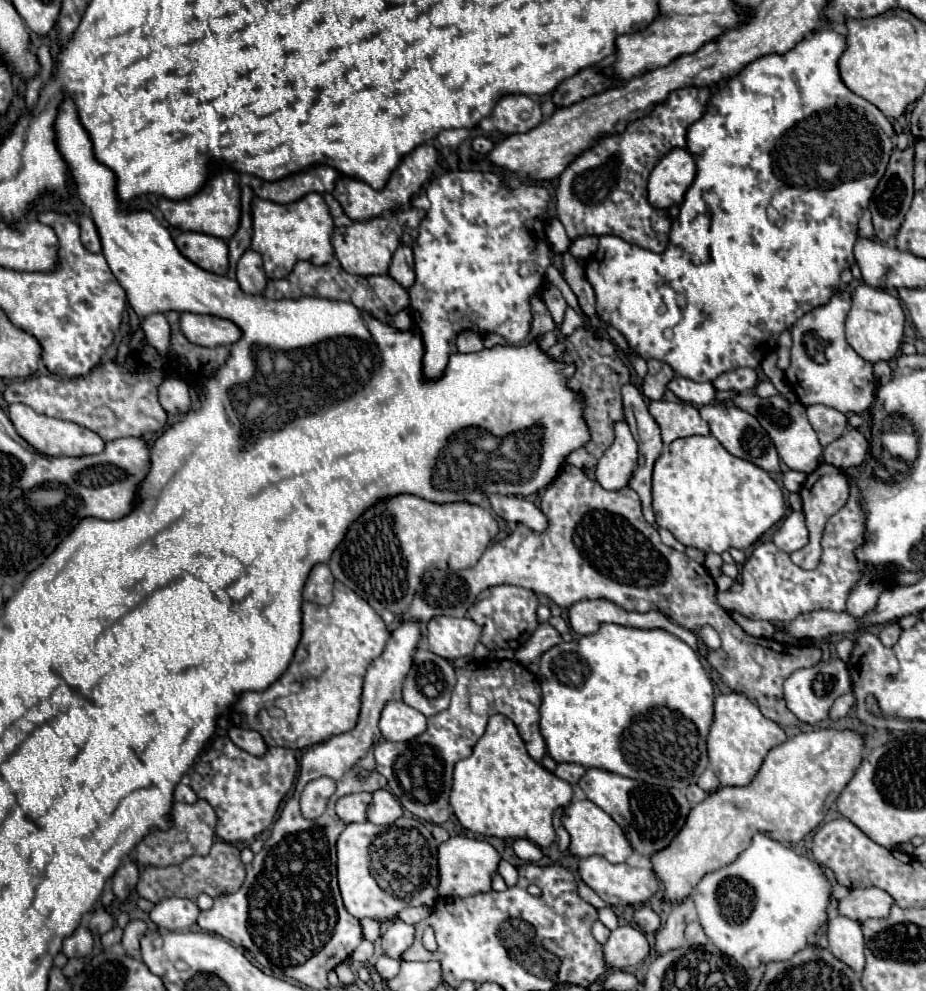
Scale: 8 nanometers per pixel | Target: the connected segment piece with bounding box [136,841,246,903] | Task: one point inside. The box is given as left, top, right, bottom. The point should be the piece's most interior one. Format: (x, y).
(221, 871)

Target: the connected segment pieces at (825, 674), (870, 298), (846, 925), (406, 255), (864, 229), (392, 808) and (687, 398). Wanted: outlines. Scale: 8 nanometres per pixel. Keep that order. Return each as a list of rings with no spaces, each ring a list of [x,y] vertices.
[[[828,659],[828,661],[820,661],[818,665],[810,667],[810,669],[794,671],[784,683],[784,701],[786,701],[786,707],[798,717],[798,721],[814,725],[828,717],[832,703],[840,695],[850,693],[850,691],[852,691],[852,685],[850,685],[850,675],[848,675],[846,663],[840,659]]]
[[[858,285],[852,293],[852,309],[846,317],[846,341],[852,349],[866,361],[890,361],[900,351],[900,341],[904,335],[904,309],[898,297],[888,291],[874,289],[868,285]]]
[[[834,917],[828,921],[828,951],[856,973],[864,969],[864,937],[858,921]]]
[[[400,247],[390,263],[388,275],[394,277],[394,281],[398,281],[404,289],[414,285],[414,259],[412,259],[412,249],[410,247]]]
[[[868,211],[862,213],[858,227],[858,235],[860,237],[874,237],[874,229],[872,229],[872,216]]]
[[[378,789],[372,793],[372,803],[368,807],[368,819],[376,825],[392,825],[402,817],[402,805],[394,799],[394,795],[386,789]]]
[[[674,377],[670,383],[668,383],[668,389],[684,403],[690,403],[690,405],[708,405],[708,403],[714,403],[714,387],[712,383],[696,383],[692,379],[686,379],[686,377]]]

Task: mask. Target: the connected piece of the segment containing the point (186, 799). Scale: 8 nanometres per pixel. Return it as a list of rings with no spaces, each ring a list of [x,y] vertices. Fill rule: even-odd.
[[[180,783],[176,789],[174,789],[174,801],[180,801],[180,803],[194,803],[198,797],[196,797],[196,793],[188,787],[188,785],[184,785],[184,783]]]

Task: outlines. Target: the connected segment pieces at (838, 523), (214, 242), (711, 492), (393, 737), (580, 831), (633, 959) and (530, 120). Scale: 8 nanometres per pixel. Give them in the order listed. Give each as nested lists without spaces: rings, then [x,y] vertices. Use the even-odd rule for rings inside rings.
[[[850,467],[844,471],[850,479],[850,485],[854,489],[850,491],[850,497],[846,505],[828,519],[824,537],[822,537],[822,559],[816,569],[806,571],[800,569],[790,561],[790,555],[782,553],[772,541],[770,543],[760,543],[752,555],[746,559],[740,571],[740,587],[730,589],[730,591],[720,591],[718,593],[718,603],[726,611],[738,611],[744,617],[750,619],[762,619],[762,621],[792,621],[794,617],[802,613],[810,613],[816,609],[826,609],[826,611],[844,611],[846,609],[846,599],[856,587],[856,583],[862,577],[862,569],[866,567],[856,559],[856,549],[864,545],[864,533],[866,533],[866,511],[862,503],[860,489],[856,487],[856,479],[860,477],[858,467]]]
[[[180,233],[176,237],[176,247],[184,257],[188,257],[198,267],[216,273],[226,275],[228,271],[228,245],[224,239],[206,235],[206,233]]]
[[[712,435],[684,437],[663,447],[662,455],[654,463],[652,475],[652,509],[656,525],[668,529],[682,545],[692,545],[704,553],[724,553],[730,547],[748,549],[774,523],[784,517],[786,503],[782,489],[762,467],[730,455]]]
[[[388,701],[380,717],[380,731],[388,741],[410,741],[426,731],[426,717],[404,701]]]
[[[584,799],[584,801],[572,801],[568,807],[564,807],[564,815],[562,815],[562,825],[564,829],[570,833],[570,847],[568,853],[576,855],[576,857],[590,857],[590,855],[600,855],[610,863],[624,863],[632,853],[632,845],[626,839],[624,829],[608,815],[604,813],[598,805],[594,805],[592,801]]]
[[[624,925],[610,933],[608,941],[602,945],[602,951],[610,969],[626,969],[638,965],[648,955],[650,945],[640,929]]]
[[[506,95],[492,113],[492,123],[504,135],[526,133],[542,121],[540,105],[526,95]]]

